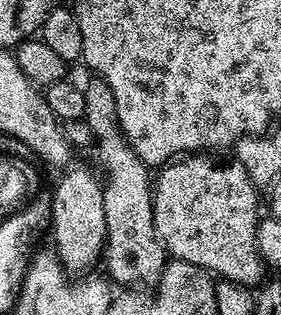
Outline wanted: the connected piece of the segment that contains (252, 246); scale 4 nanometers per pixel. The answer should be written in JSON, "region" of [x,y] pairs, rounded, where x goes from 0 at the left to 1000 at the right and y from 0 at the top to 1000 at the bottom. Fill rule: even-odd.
{"region":[[[737,486],[669,489],[591,521],[544,568],[548,721],[584,794],[619,822],[701,841],[776,883],[829,889],[868,911],[918,908],[940,889],[943,838],[911,778],[911,727],[929,676],[915,644],[925,610],[854,517],[776,517]]]}

